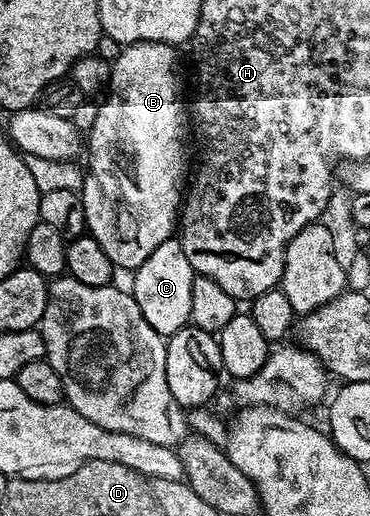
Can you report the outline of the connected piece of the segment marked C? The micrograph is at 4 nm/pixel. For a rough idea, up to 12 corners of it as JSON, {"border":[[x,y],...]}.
{"border":[[178,237],[135,269],[130,294],[149,328],[190,323],[195,275]]}

